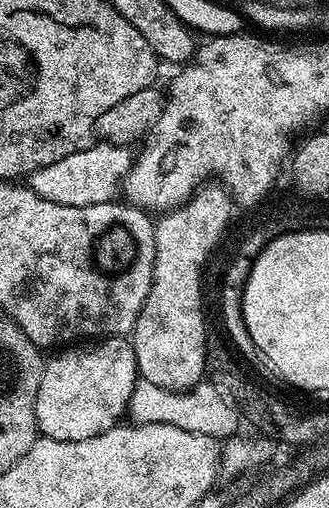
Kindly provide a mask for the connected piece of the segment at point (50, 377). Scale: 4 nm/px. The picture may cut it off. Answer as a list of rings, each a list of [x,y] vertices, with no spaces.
[[[104,337],[87,345],[65,346],[56,353],[53,359],[51,356],[45,362],[42,385],[38,385],[36,426],[39,434],[54,441],[86,441],[86,437],[98,437],[98,433],[106,433],[117,426],[123,420],[120,418],[125,418],[128,402],[138,382],[135,351],[131,342],[124,337]]]

